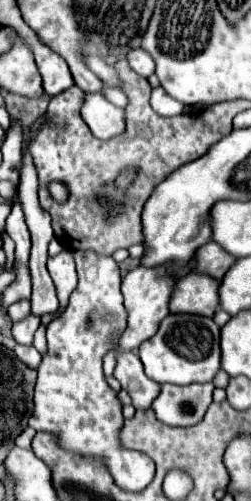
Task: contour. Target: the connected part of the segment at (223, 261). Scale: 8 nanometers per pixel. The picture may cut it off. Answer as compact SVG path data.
M209 241L195 251L195 265L191 267L191 271L209 275L213 279L221 279L221 275L225 275L227 267L231 267L233 261L235 259L231 255L225 255L225 251L217 247L217 243Z

